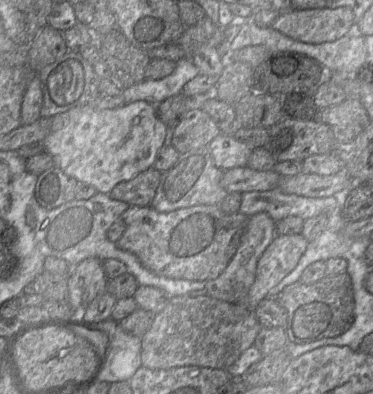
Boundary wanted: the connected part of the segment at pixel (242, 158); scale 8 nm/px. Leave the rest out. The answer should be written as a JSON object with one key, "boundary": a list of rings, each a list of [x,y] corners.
{"boundary":[[[219,134],[208,145],[214,164],[223,171],[247,166],[254,148],[232,135]]]}

